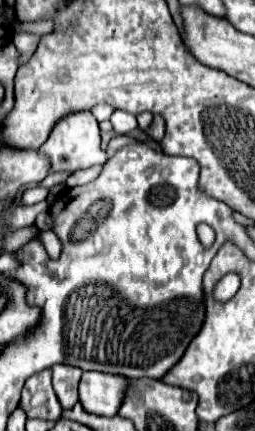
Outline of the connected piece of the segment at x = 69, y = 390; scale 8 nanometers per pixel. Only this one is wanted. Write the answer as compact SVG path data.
M69 364L53 366L53 388L55 388L55 394L57 394L63 410L73 408L73 404L79 400L77 386L79 386L81 374L83 374L81 368L73 368Z

